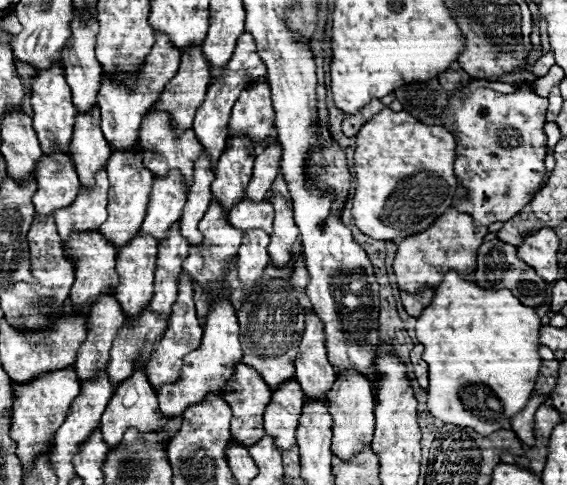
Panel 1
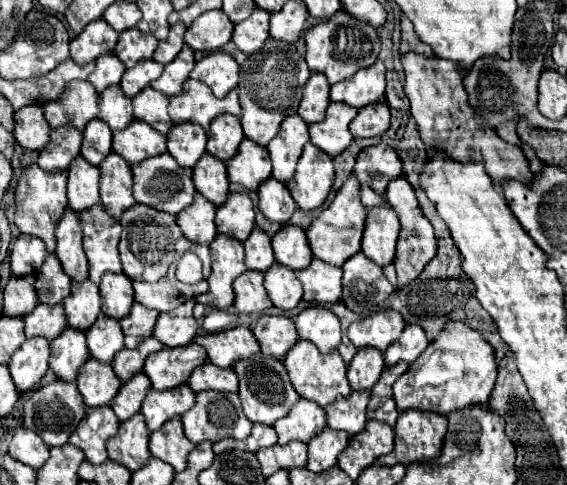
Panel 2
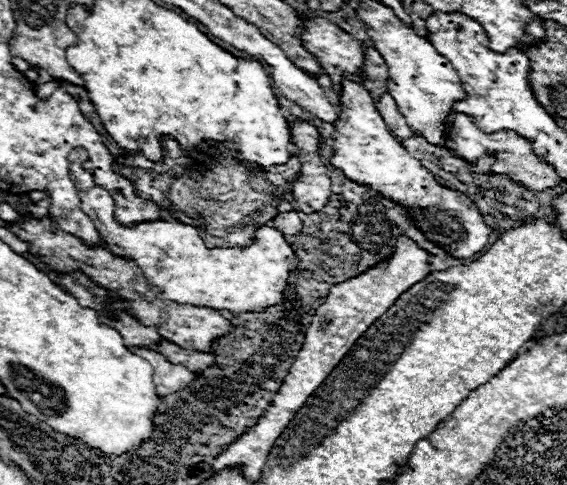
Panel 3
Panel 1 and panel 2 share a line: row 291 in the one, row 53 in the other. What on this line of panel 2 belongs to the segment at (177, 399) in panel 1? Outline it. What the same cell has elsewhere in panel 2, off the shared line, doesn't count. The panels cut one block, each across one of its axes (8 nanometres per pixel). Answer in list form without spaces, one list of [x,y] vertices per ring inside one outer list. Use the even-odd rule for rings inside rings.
[[[214,52],[204,56],[192,70],[192,78],[210,86],[214,96],[226,96],[238,84],[238,62],[224,52]]]

